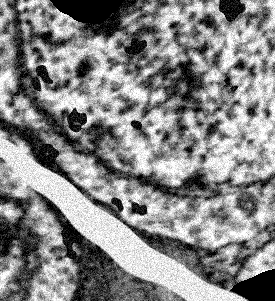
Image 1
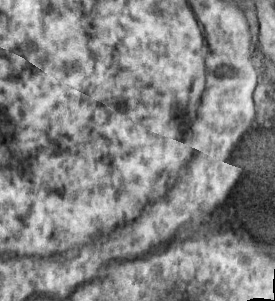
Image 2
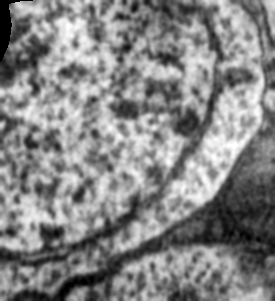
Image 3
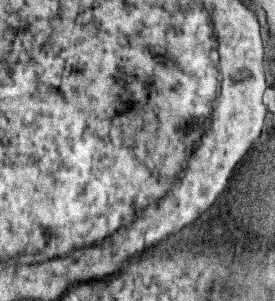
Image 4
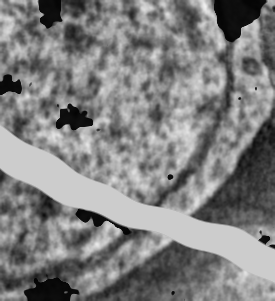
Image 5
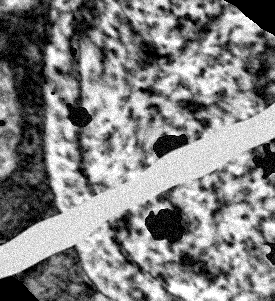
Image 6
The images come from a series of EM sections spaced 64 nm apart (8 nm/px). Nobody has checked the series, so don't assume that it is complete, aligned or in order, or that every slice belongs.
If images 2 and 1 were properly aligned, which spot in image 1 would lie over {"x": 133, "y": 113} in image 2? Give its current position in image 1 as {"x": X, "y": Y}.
{"x": 175, "y": 139}

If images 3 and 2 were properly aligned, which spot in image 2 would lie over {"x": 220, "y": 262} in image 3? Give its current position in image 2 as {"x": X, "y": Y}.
{"x": 229, "y": 266}

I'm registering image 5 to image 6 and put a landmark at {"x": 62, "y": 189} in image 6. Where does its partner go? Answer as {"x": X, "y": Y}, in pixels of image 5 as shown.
{"x": 234, "y": 154}

